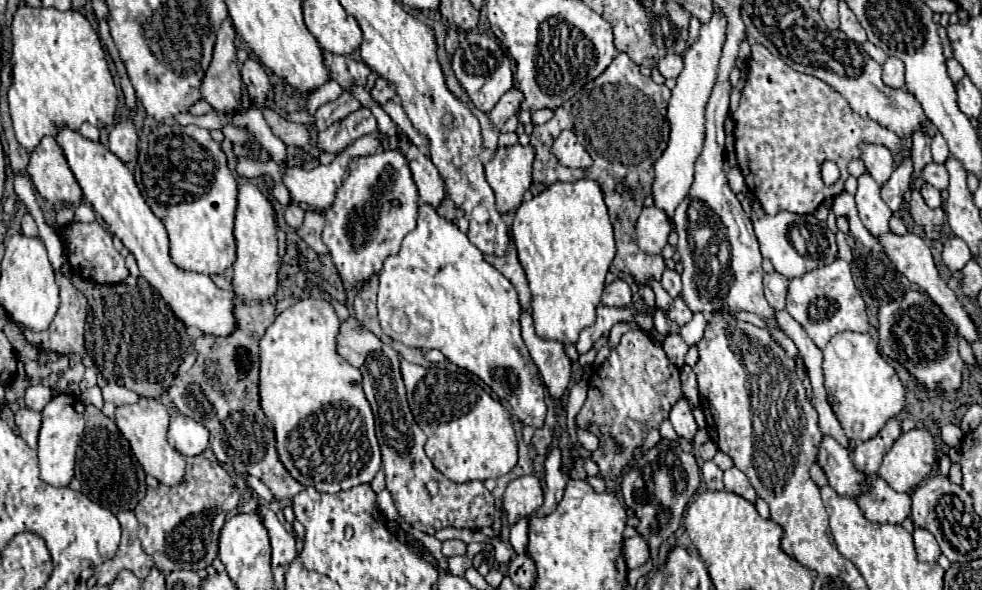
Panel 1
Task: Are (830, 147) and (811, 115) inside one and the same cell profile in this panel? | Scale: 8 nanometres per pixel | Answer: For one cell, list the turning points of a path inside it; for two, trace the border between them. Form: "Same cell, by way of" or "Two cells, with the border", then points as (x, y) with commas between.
Same cell, by way of (818, 130)

